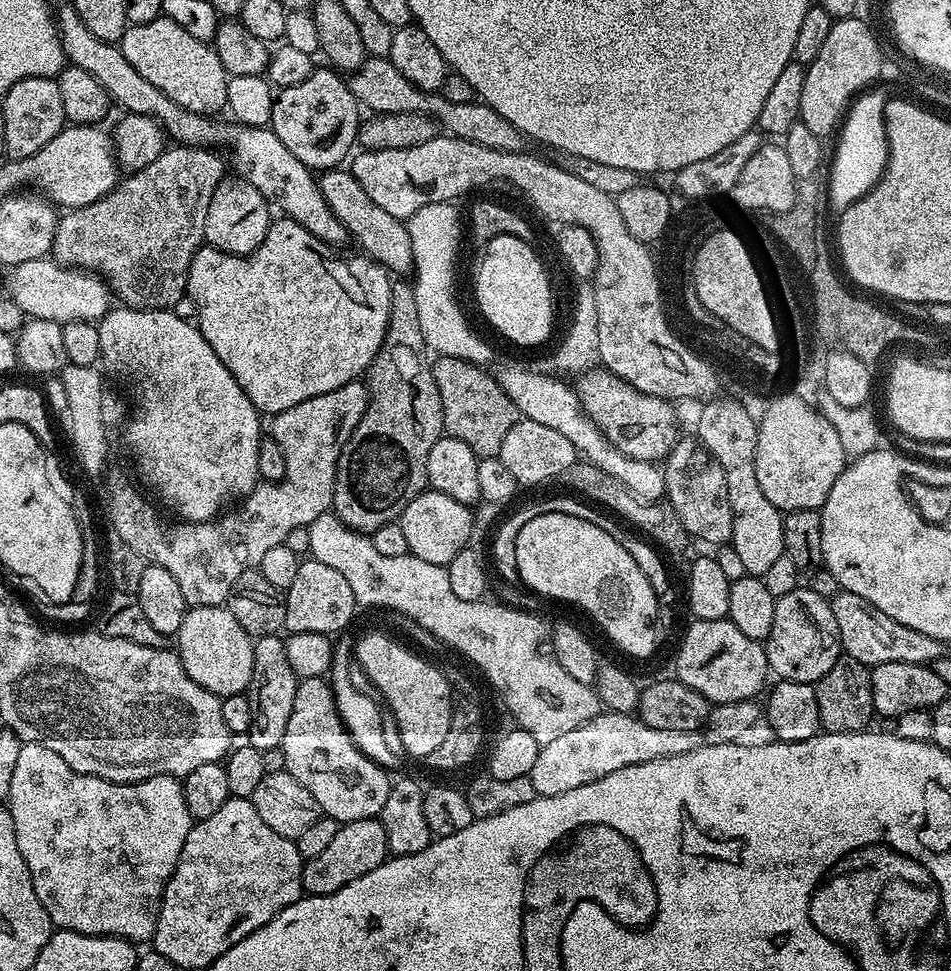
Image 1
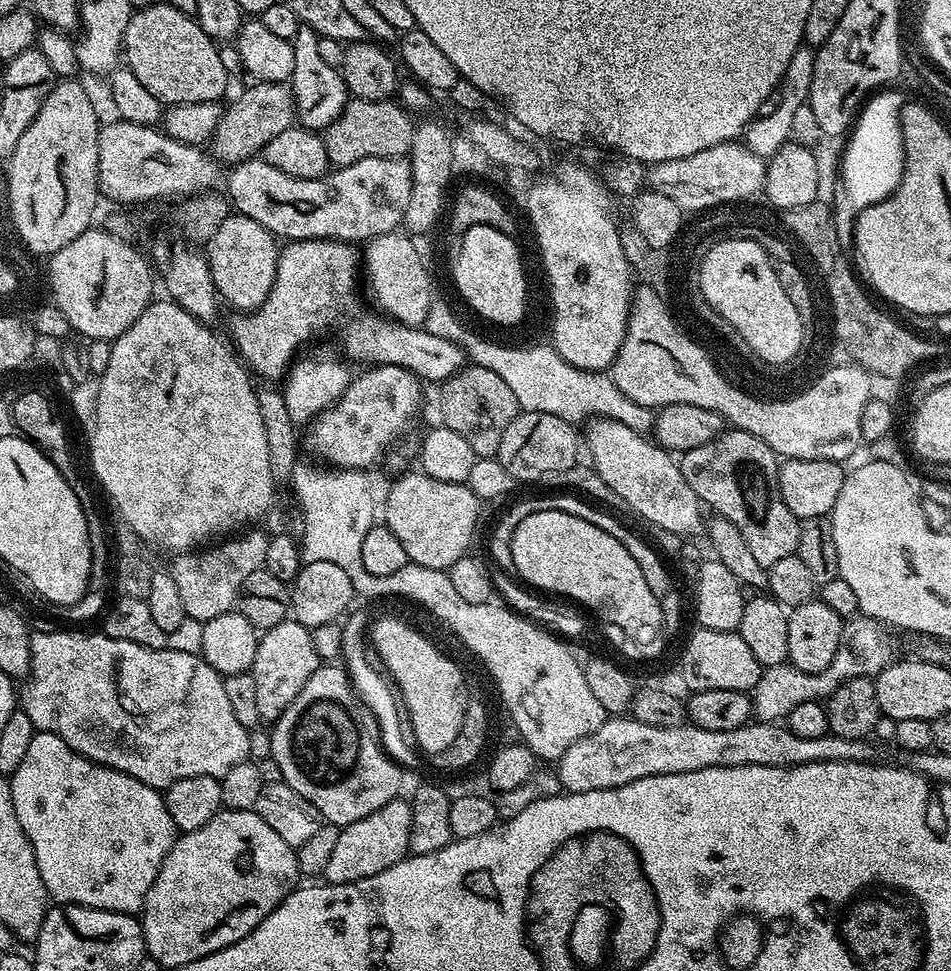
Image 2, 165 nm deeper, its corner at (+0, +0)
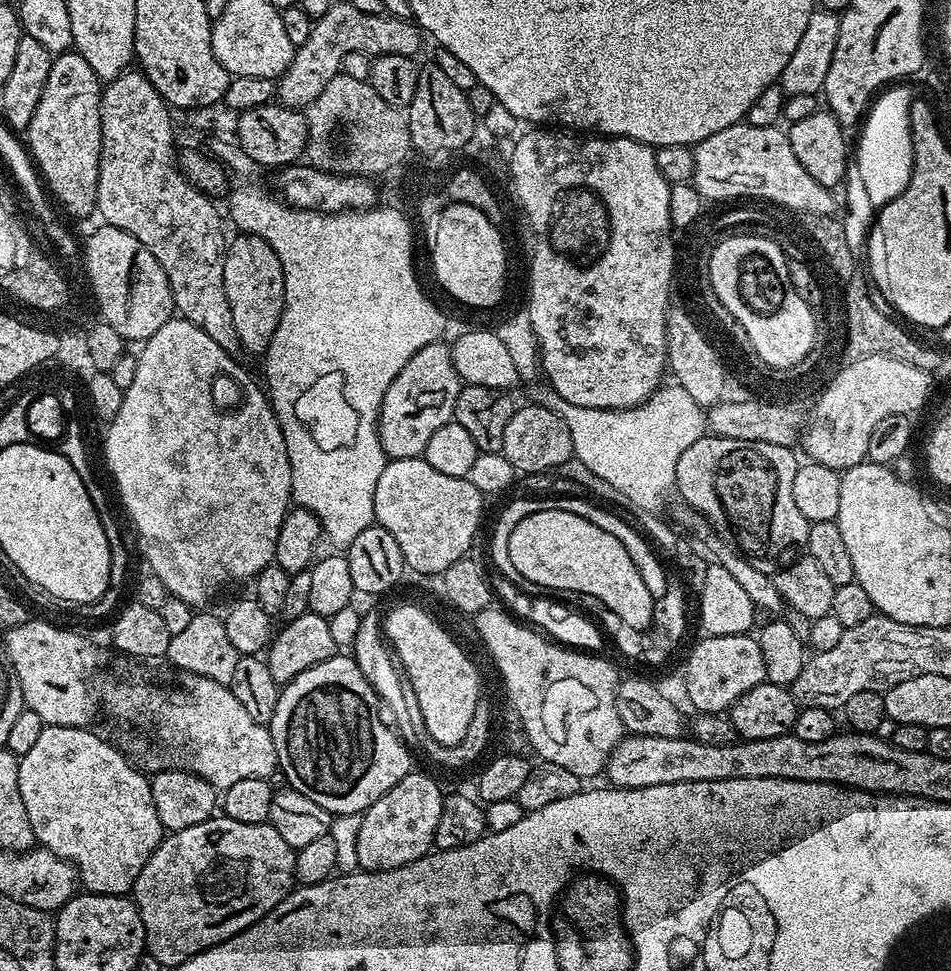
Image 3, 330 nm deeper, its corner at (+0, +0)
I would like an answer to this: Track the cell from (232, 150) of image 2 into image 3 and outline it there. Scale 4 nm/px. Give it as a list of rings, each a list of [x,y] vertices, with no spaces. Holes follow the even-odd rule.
[[[333,2],[326,14],[315,17],[310,38],[296,49],[290,66],[278,78],[276,96],[286,108],[307,110],[310,102],[326,90],[330,78],[341,75],[344,56],[351,52],[364,52],[370,58],[386,54],[419,57],[422,32],[411,19],[403,20],[387,14],[362,14],[352,3]]]

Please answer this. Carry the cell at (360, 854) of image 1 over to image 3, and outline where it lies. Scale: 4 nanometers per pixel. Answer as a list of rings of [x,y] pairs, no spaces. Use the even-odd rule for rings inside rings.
[[[413,770],[398,782],[374,806],[370,806],[360,816],[357,838],[357,862],[359,867],[366,872],[385,872],[386,870],[398,870],[418,858],[428,855],[433,851],[436,843],[436,831],[438,830],[438,818],[442,818],[442,802],[446,795],[445,789],[440,789],[440,784],[432,776],[424,772]]]

